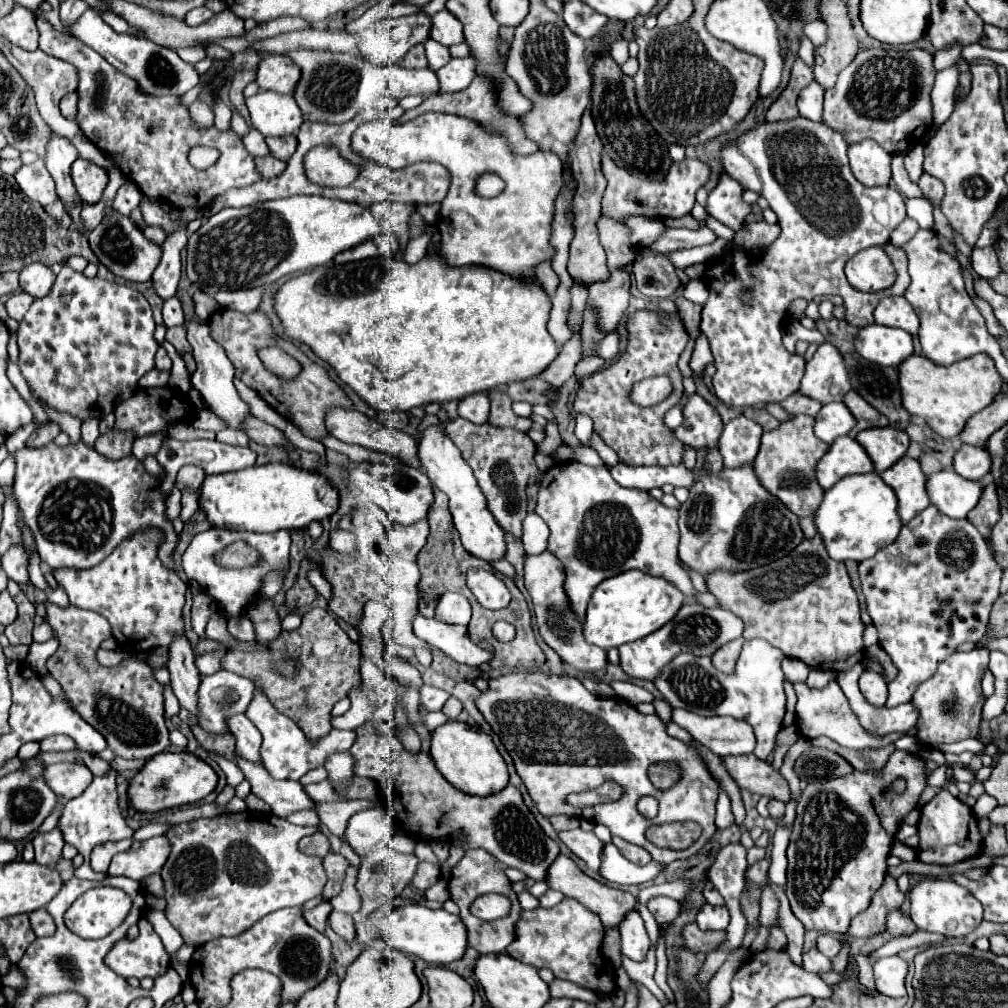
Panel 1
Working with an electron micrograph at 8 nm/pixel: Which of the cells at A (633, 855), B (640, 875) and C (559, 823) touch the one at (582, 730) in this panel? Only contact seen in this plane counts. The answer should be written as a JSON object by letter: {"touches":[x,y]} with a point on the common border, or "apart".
{"A":{"touches":[634,843]},"B":{"touches":[658,862]},"C":{"touches":[565,815]}}

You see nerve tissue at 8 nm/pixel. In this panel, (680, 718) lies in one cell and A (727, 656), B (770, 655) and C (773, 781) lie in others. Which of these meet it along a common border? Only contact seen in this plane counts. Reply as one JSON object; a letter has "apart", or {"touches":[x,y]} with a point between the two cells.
{"A":"apart","B":{"touches":[724,715]},"C":{"touches":[736,754]}}

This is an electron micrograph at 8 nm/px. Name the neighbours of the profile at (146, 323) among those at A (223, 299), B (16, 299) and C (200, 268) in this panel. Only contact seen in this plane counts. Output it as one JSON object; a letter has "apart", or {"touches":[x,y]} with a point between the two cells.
{"A":"apart","B":{"touches":[27,310]},"C":"apart"}

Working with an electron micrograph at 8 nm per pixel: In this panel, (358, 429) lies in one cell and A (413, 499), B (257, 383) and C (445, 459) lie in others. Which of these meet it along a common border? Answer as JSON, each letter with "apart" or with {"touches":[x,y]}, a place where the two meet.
{"A":{"touches":[411,465]},"B":{"touches":[332,406]},"C":{"touches":[417,456]}}

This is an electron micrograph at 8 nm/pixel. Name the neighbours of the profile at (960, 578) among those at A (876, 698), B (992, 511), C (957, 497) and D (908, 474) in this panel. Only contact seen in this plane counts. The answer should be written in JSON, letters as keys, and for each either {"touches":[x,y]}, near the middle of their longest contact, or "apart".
{"A":{"touches":[888,693]},"B":{"touches":[977,529]},"C":{"touches":[945,514]},"D":{"touches":[916,515]}}

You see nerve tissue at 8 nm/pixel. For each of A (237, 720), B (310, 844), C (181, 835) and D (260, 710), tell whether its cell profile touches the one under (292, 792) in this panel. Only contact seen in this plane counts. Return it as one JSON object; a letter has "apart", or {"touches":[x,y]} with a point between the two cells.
{"A":{"touches":[246,757]},"B":"apart","C":{"touches":[274,813]},"D":{"touches":[276,777]}}

